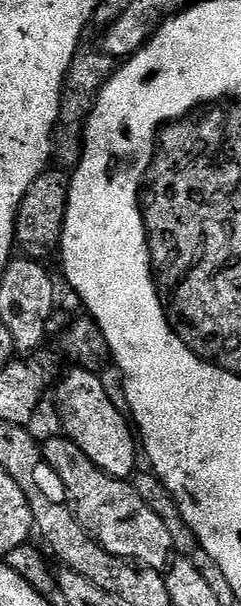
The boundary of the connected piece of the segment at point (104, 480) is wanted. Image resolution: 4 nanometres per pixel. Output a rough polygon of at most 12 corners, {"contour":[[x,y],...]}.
{"contour":[[67,436],[43,443],[72,512],[106,552],[163,571],[174,547],[131,481]]}

